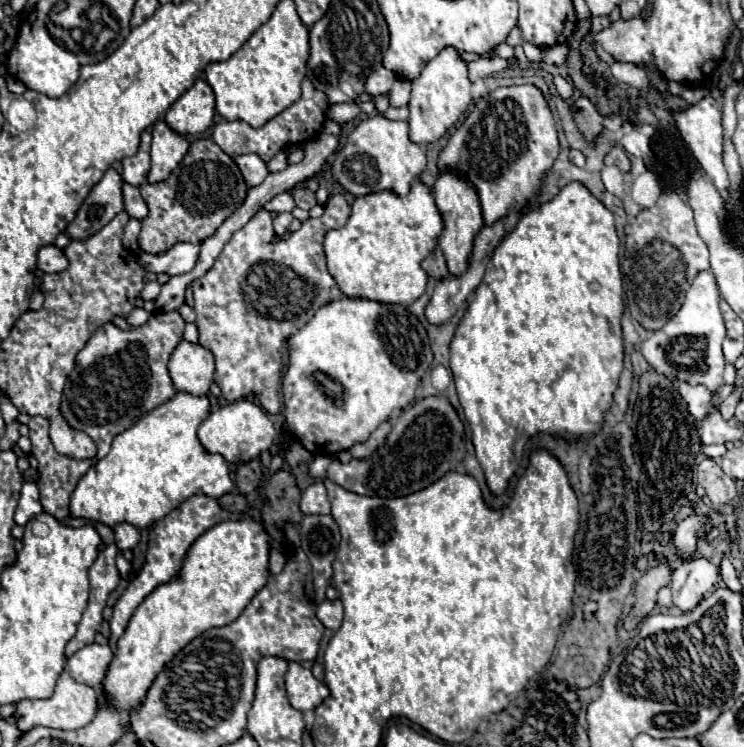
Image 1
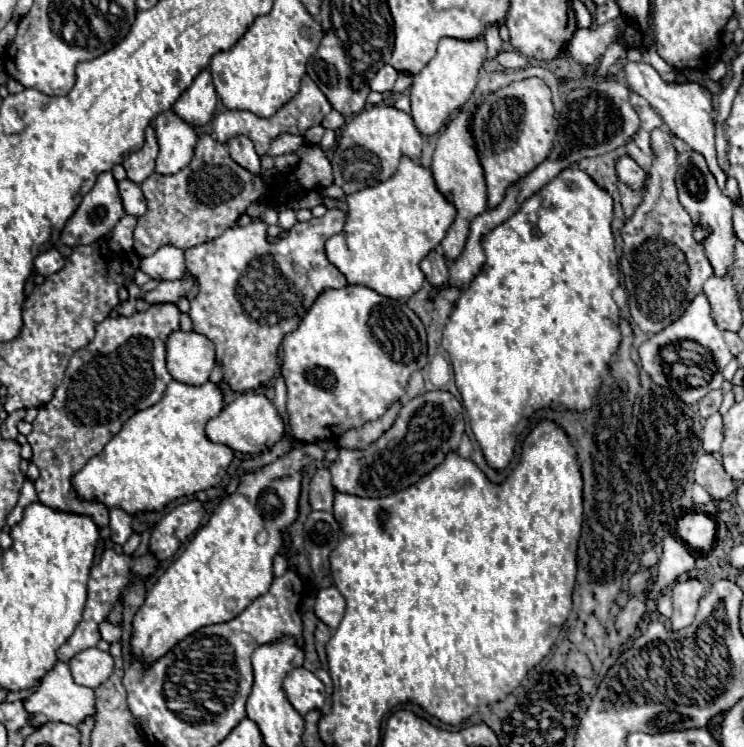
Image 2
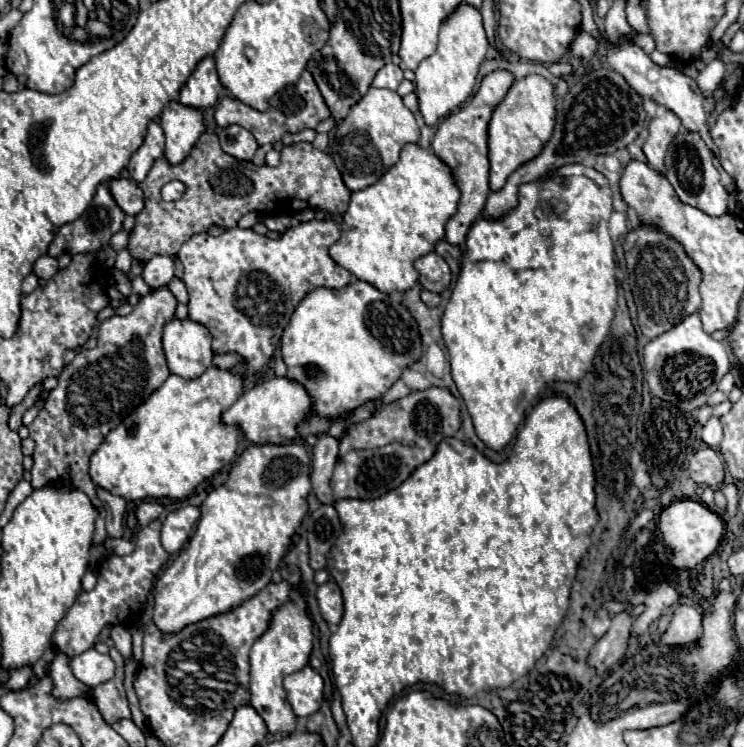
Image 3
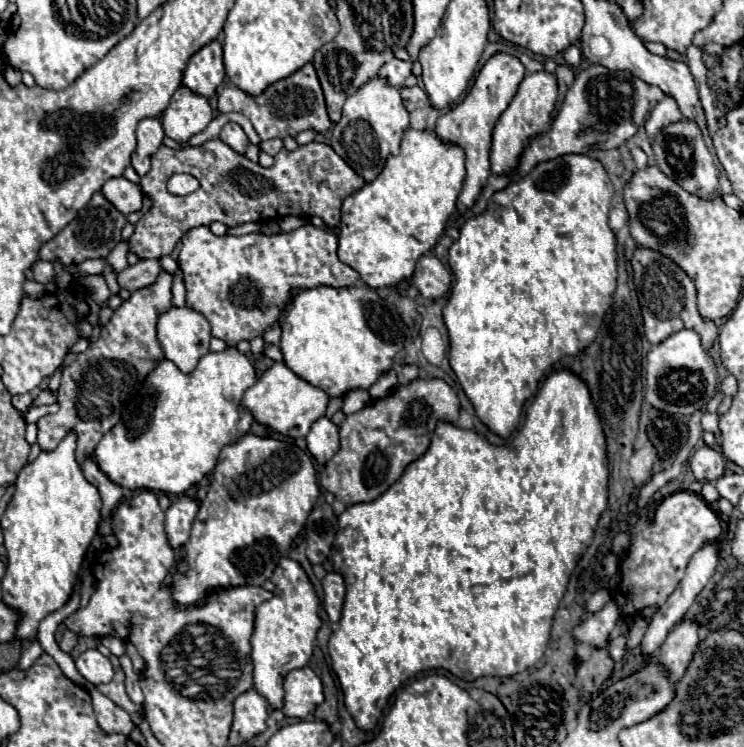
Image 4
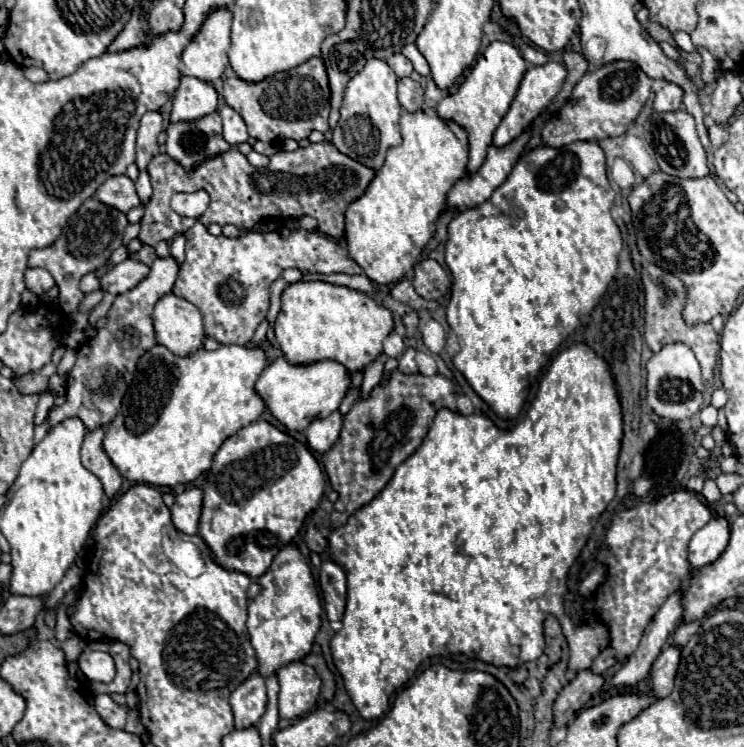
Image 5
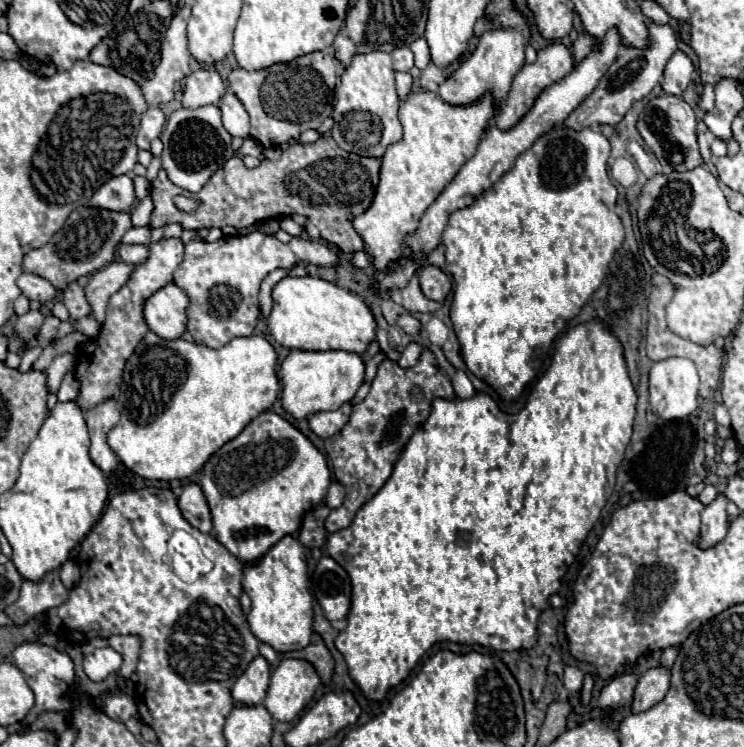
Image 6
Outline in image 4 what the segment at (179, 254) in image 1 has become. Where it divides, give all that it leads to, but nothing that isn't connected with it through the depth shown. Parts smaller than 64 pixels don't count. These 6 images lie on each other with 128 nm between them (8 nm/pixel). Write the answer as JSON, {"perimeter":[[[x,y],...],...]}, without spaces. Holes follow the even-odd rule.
{"perimeter":[[[140,260],[138,264],[128,266],[124,272],[118,274],[118,284],[120,288],[134,292],[154,284],[160,272],[162,272],[162,266],[158,260]]]}

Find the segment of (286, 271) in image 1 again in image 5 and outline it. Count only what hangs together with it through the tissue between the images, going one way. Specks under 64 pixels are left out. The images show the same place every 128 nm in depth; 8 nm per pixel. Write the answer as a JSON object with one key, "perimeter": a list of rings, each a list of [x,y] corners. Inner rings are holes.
{"perimeter":[[[196,222],[188,232],[186,232],[186,248],[188,248],[188,256],[184,260],[184,264],[180,266],[178,272],[178,280],[174,284],[174,294],[192,302],[204,318],[204,330],[206,336],[218,340],[220,344],[248,344],[252,340],[254,330],[258,328],[258,324],[266,318],[266,312],[270,308],[270,286],[276,282],[276,278],[286,270],[286,268],[296,268],[302,274],[362,274],[362,268],[358,264],[354,264],[348,258],[348,252],[344,248],[344,244],[340,244],[338,240],[332,240],[316,230],[308,232],[308,230],[294,230],[290,232],[288,238],[282,238],[278,232],[248,232],[242,234],[240,238],[226,238],[226,236],[212,236],[208,232],[208,228],[200,222]]]}

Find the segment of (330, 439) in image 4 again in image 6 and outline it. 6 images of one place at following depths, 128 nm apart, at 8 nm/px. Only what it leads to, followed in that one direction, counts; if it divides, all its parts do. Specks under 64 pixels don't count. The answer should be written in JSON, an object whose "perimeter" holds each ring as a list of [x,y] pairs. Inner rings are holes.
{"perimeter":[[[336,410],[336,412],[318,412],[318,414],[308,418],[310,430],[322,440],[326,440],[328,436],[334,436],[336,432],[340,432],[340,428],[346,422],[348,422],[348,416],[344,416],[340,410]]]}

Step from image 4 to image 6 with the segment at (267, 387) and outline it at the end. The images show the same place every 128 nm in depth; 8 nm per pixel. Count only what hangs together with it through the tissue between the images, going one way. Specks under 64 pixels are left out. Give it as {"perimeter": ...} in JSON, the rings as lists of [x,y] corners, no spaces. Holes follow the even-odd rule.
{"perimeter":[[[344,350],[328,352],[290,352],[278,370],[278,380],[282,386],[282,408],[296,420],[304,420],[316,412],[328,412],[340,408],[348,402],[360,388],[364,378],[364,362],[358,354]]]}

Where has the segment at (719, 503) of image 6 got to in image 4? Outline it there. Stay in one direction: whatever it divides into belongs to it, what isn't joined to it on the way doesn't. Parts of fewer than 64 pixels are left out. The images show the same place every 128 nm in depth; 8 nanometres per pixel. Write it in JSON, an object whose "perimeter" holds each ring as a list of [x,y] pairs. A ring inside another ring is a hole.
{"perimeter":[[[708,544],[708,546],[704,546],[702,550],[698,550],[698,552],[692,556],[684,580],[682,580],[682,582],[678,584],[678,588],[670,594],[670,598],[666,600],[666,604],[660,606],[660,610],[656,612],[656,616],[652,618],[652,622],[648,624],[648,630],[646,630],[644,640],[642,640],[642,644],[640,644],[640,648],[642,648],[644,654],[648,654],[648,656],[654,656],[654,654],[656,654],[656,650],[660,648],[660,644],[666,640],[670,628],[686,616],[686,612],[688,612],[688,608],[694,604],[696,596],[698,596],[698,594],[702,592],[702,588],[710,582],[710,578],[714,576],[716,564],[718,564],[718,544]]]}

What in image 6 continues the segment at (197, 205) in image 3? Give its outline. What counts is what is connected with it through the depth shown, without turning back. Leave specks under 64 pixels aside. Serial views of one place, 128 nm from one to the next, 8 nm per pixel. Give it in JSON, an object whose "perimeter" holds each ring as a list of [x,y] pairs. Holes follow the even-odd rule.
{"perimeter":[[[320,136],[320,140],[312,144],[292,144],[278,160],[262,160],[258,168],[246,168],[238,156],[232,156],[224,162],[220,170],[216,170],[208,184],[196,194],[182,190],[180,186],[168,180],[164,168],[160,168],[158,176],[152,180],[150,196],[154,202],[154,212],[150,216],[150,228],[162,228],[168,224],[182,224],[184,230],[200,230],[200,228],[248,228],[264,218],[280,218],[290,214],[302,214],[308,218],[306,232],[310,238],[322,238],[334,246],[338,246],[344,254],[352,254],[364,250],[362,238],[352,228],[352,218],[364,212],[378,186],[378,170],[380,160],[362,158],[352,152],[344,152],[332,140],[332,136]],[[176,194],[194,196],[202,202],[194,214],[180,212],[172,198]]]}

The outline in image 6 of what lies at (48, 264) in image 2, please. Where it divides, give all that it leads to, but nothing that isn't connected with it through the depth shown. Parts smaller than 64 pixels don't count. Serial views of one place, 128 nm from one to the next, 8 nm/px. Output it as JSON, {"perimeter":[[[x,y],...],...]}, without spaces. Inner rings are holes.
{"perimeter":[[[24,272],[18,278],[18,288],[22,290],[22,294],[28,300],[40,300],[40,302],[50,302],[56,296],[56,288],[42,276],[32,274],[32,272]]]}

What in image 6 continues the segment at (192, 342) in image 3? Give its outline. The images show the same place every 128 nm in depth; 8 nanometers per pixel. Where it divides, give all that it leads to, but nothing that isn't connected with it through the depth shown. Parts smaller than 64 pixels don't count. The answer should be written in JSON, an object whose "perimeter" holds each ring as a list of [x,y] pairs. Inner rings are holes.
{"perimeter":[[[174,284],[154,292],[144,304],[144,318],[152,332],[164,340],[176,340],[188,330],[188,296]]]}

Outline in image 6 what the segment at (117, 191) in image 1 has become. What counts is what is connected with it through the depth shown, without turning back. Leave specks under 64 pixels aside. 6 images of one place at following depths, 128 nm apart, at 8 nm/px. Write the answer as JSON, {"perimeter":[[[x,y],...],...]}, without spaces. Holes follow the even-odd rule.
{"perimeter":[[[82,206],[68,216],[66,224],[52,236],[46,246],[36,248],[24,256],[24,272],[34,272],[52,282],[56,290],[66,290],[68,284],[76,282],[80,276],[90,276],[110,264],[114,260],[118,242],[130,228],[130,214]]]}

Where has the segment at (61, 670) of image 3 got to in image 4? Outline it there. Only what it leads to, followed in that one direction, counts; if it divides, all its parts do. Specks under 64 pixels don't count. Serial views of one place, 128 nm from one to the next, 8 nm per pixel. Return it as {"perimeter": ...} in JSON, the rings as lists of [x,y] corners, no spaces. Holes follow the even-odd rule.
{"perimeter":[[[66,629],[63,632],[59,647],[66,653],[70,654],[77,644],[78,637],[72,631]]]}

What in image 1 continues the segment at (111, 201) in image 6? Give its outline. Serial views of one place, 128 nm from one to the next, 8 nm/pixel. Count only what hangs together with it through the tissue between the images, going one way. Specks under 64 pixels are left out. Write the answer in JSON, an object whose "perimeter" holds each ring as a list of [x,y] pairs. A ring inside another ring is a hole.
{"perimeter":[[[124,184],[124,186],[122,186],[122,192],[124,192],[124,210],[126,210],[132,218],[142,220],[144,216],[148,216],[148,208],[146,208],[146,204],[144,204],[144,198],[142,198],[138,186]]]}

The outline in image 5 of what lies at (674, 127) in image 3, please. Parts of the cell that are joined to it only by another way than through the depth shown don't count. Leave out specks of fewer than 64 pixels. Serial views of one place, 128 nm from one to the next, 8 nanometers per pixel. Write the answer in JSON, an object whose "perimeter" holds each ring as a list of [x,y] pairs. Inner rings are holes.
{"perimeter":[[[664,82],[662,90],[654,98],[654,112],[676,112],[682,110],[682,90],[674,84]]]}

